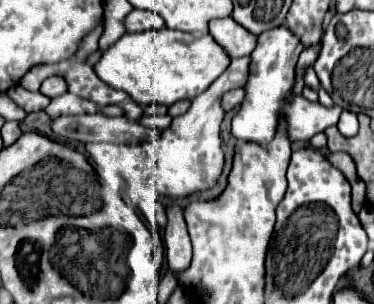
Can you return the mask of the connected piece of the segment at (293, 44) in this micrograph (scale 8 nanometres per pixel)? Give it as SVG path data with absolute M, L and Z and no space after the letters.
M286 25L264 31L258 37L258 45L252 53L252 63L250 63L250 79L244 85L246 99L242 101L240 111L232 119L232 135L236 139L270 143L276 133L278 113L284 113L288 119L290 141L308 141L316 133L338 123L340 113L342 113L340 107L326 109L320 103L310 103L304 97L292 95L294 67L296 67L296 61L302 49L304 49L302 41L290 29L286 29Z

